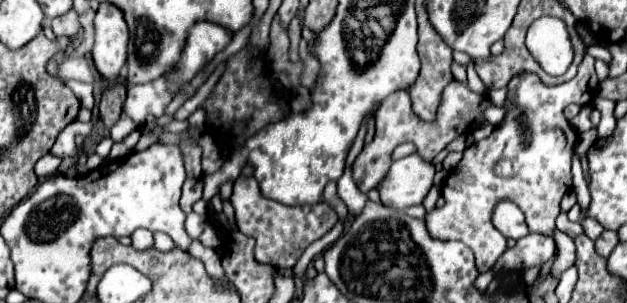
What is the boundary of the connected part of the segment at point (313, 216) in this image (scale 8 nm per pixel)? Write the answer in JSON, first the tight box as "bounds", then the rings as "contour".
{"bounds":[230,175,338,267],"contour":[[[240,175],[234,183],[234,193],[230,203],[236,213],[236,223],[240,231],[248,237],[256,239],[254,257],[260,263],[270,263],[274,267],[294,267],[304,249],[316,239],[324,237],[336,223],[338,215],[326,203],[302,205],[302,207],[286,207],[276,201],[268,201],[260,195],[260,187],[254,177]]]}

